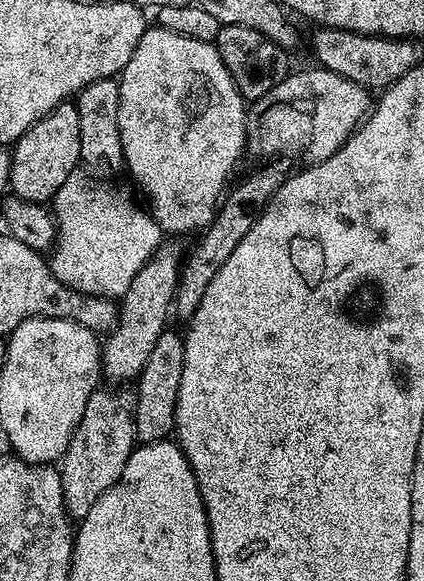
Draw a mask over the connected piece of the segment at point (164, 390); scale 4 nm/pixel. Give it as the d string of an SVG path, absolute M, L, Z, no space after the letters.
M166 329L159 341L155 341L155 349L151 349L147 365L143 365L140 375L135 380L134 429L136 438L142 444L160 443L174 434L175 401L179 397L179 381L183 378L184 348L182 332Z

